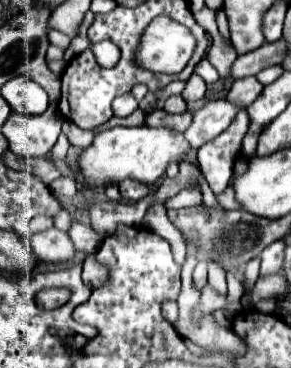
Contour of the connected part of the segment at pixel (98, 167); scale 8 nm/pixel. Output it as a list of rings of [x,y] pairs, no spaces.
[[[112,127],[102,133],[94,135],[90,147],[86,147],[78,157],[80,173],[84,175],[86,185],[100,187],[100,185],[120,185],[126,179],[134,179],[146,185],[152,185],[160,179],[172,161],[184,159],[190,151],[188,141],[182,133],[174,135],[170,129],[164,127]]]

